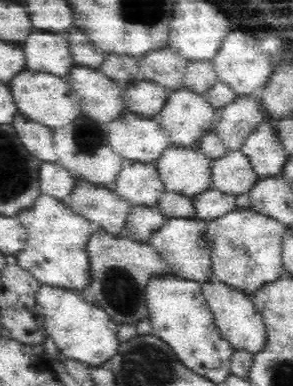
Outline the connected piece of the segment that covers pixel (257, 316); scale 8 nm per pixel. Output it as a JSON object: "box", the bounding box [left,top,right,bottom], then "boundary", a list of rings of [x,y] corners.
{"box":[203,282,267,356],"boundary":[[[207,282],[203,284],[204,295],[207,304],[212,310],[214,325],[217,327],[219,334],[233,347],[236,351],[249,353],[255,356],[267,346],[267,327],[263,320],[262,314],[258,312],[249,298],[241,293],[234,292],[227,285]]]}

